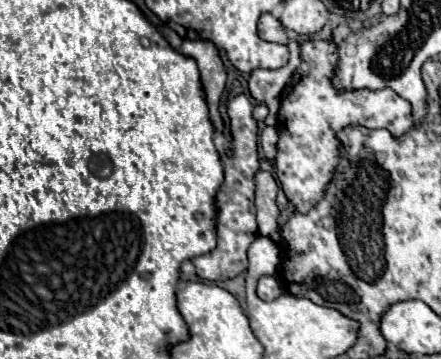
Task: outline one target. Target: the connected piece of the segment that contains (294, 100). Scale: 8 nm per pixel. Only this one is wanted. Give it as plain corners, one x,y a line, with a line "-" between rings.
306,41
300,47
300,65
294,71
292,83
284,89
280,99
280,111
278,111
278,155
276,155
276,177
282,183
282,189
286,197
294,203
298,211
308,211
322,199
322,191
326,183
330,181
330,175
334,173
334,167
340,159
338,153
338,139
336,133
348,125
362,125
368,129
388,129
392,135
404,135
414,123
412,123
412,105
396,95
390,89
382,91
352,91
346,95
338,95
334,87
330,87
330,71
334,69
334,63
338,61
336,45
324,43
324,41

